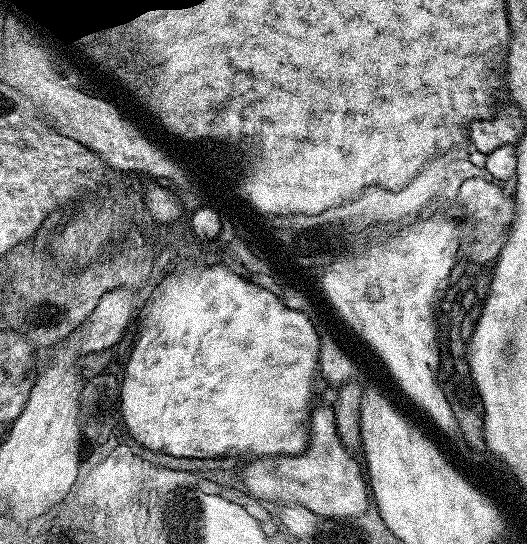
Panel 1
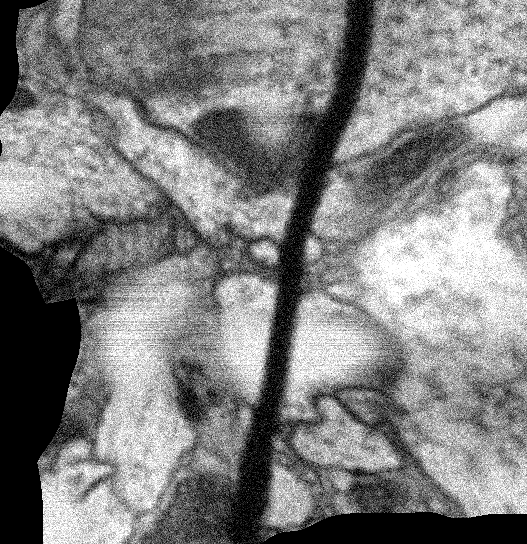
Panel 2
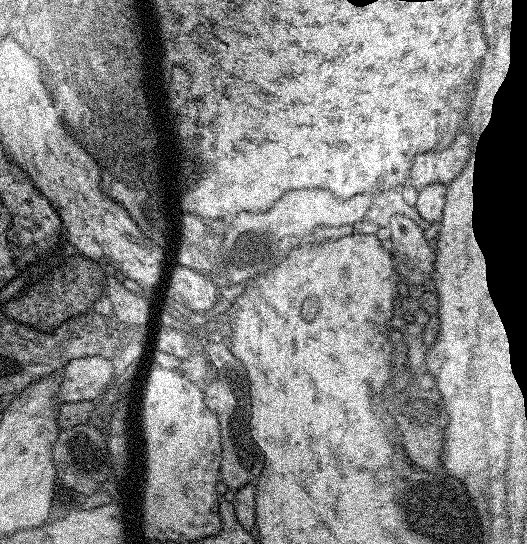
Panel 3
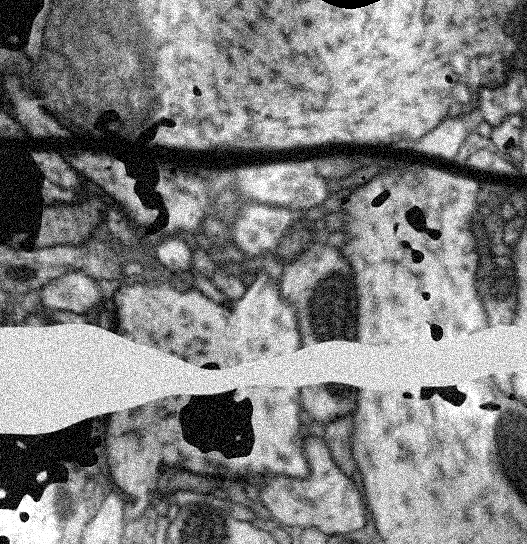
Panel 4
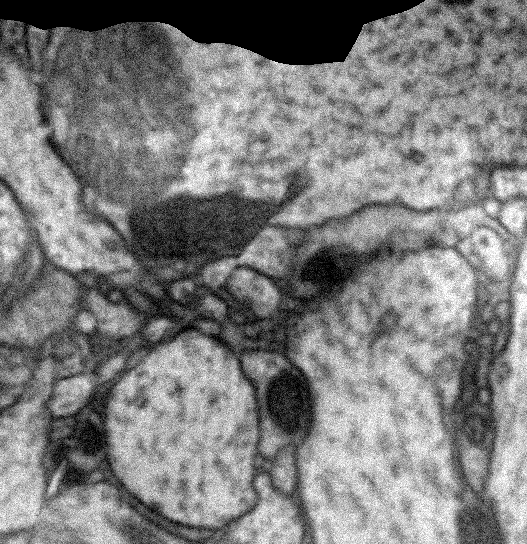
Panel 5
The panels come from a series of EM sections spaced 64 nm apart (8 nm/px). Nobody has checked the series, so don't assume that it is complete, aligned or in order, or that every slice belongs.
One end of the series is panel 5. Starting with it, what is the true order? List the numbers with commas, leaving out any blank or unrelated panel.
5, 3, 1, 4, 2

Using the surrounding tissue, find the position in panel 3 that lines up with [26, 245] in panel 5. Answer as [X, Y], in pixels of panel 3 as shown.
[47, 230]

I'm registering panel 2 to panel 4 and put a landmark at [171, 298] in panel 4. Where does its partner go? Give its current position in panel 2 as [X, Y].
[262, 285]

